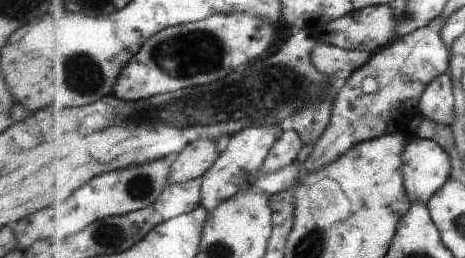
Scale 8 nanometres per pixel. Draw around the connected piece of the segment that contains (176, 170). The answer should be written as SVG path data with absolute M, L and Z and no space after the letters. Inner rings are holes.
M202 140L190 146L173 161L172 183L188 183L203 178L220 156L215 141Z

